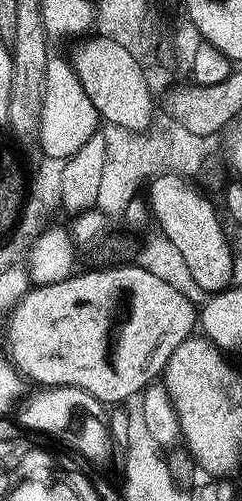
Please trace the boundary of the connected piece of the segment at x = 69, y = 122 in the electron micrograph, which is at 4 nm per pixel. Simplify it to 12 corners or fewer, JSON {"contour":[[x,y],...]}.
{"contour":[[50,58],[37,134],[66,160],[98,129],[72,64]]}

